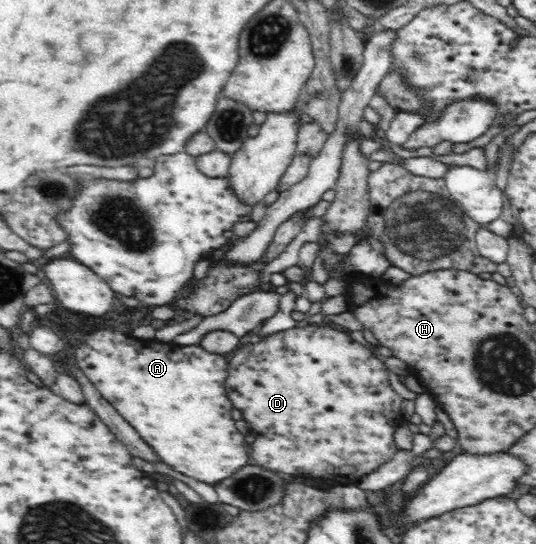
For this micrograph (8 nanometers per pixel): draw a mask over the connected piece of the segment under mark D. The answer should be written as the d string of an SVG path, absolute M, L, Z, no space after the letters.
M330 324L294 327L270 335L268 341L236 351L230 357L223 393L252 423L256 433L252 445L254 464L292 476L312 475L334 479L342 486L354 486L358 479L390 461L398 451L394 432L404 422L400 410L403 398L392 387L388 371L383 360L353 339L348 330Z

